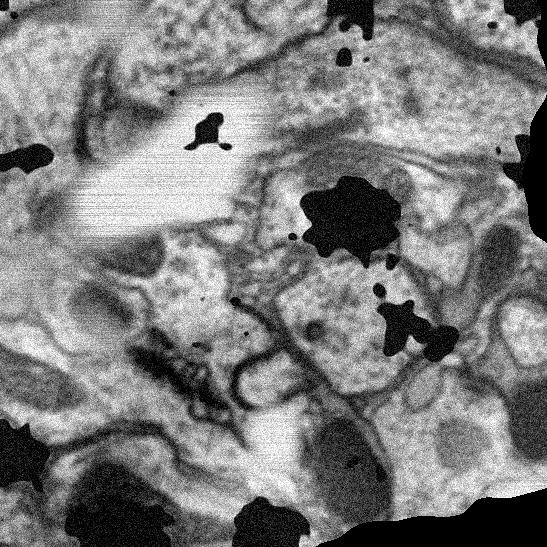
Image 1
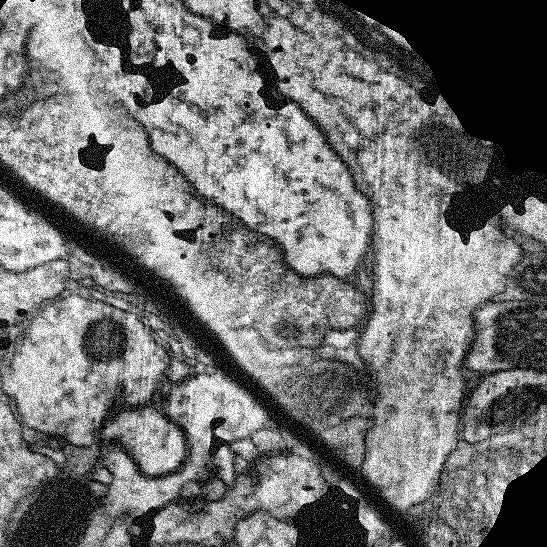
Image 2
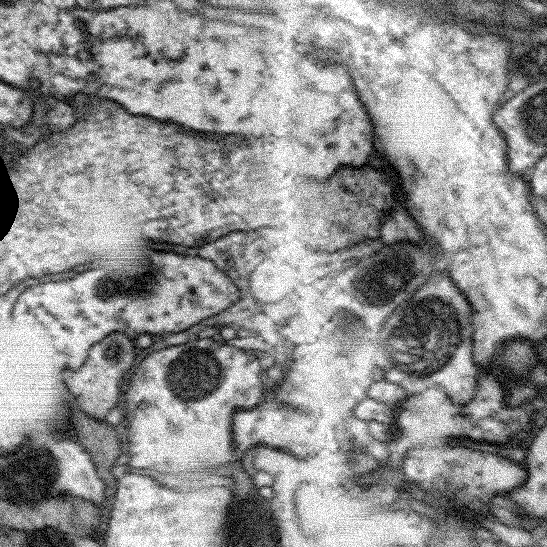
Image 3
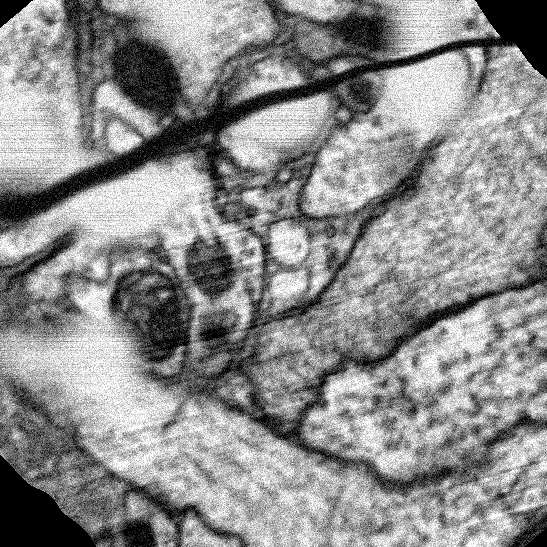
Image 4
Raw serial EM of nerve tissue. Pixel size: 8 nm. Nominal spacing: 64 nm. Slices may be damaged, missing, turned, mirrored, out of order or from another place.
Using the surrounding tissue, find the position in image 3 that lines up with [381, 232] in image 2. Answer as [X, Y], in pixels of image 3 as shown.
[369, 99]

